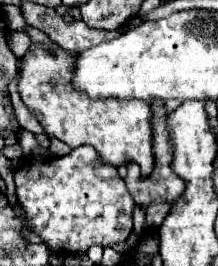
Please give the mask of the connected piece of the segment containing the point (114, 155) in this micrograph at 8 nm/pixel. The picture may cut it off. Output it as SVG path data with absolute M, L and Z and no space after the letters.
M32 44L30 50L22 56L20 60L20 80L18 80L18 92L26 108L38 118L38 122L44 126L46 134L50 138L58 138L66 142L70 148L78 146L94 146L104 158L104 162L112 166L128 164L128 162L138 162L142 168L142 174L150 174L154 168L154 154L152 154L152 128L150 128L150 104L142 100L116 100L116 98L106 98L106 100L92 100L88 94L82 90L76 90L70 86L74 78L74 68L76 68L76 52L68 52L60 46L52 46L48 50L48 44Z

